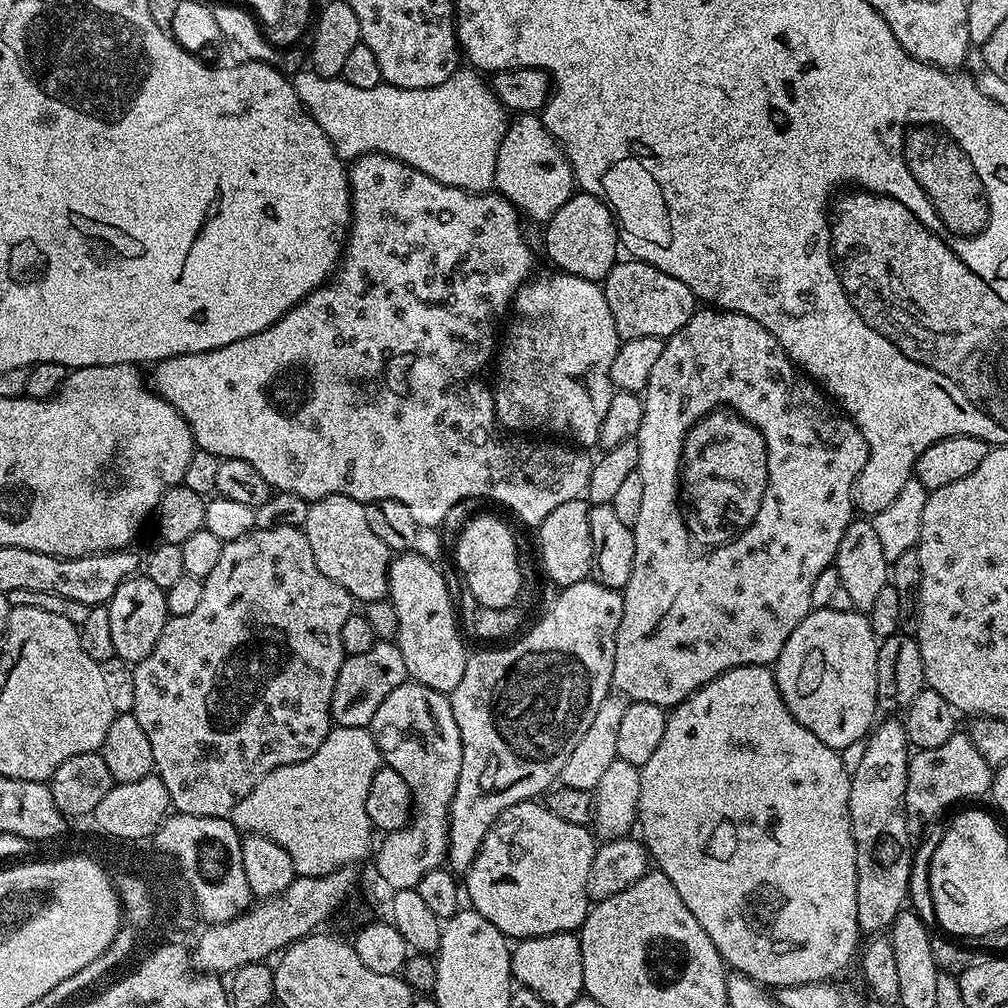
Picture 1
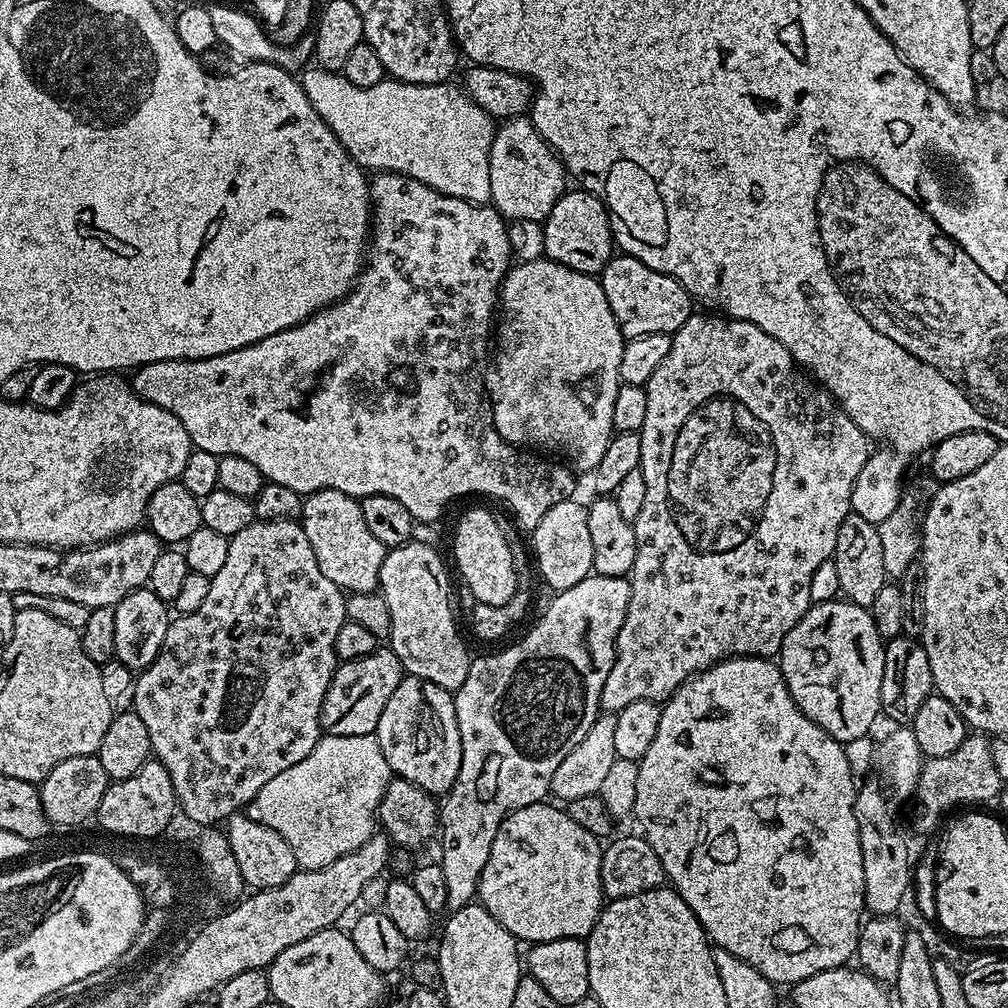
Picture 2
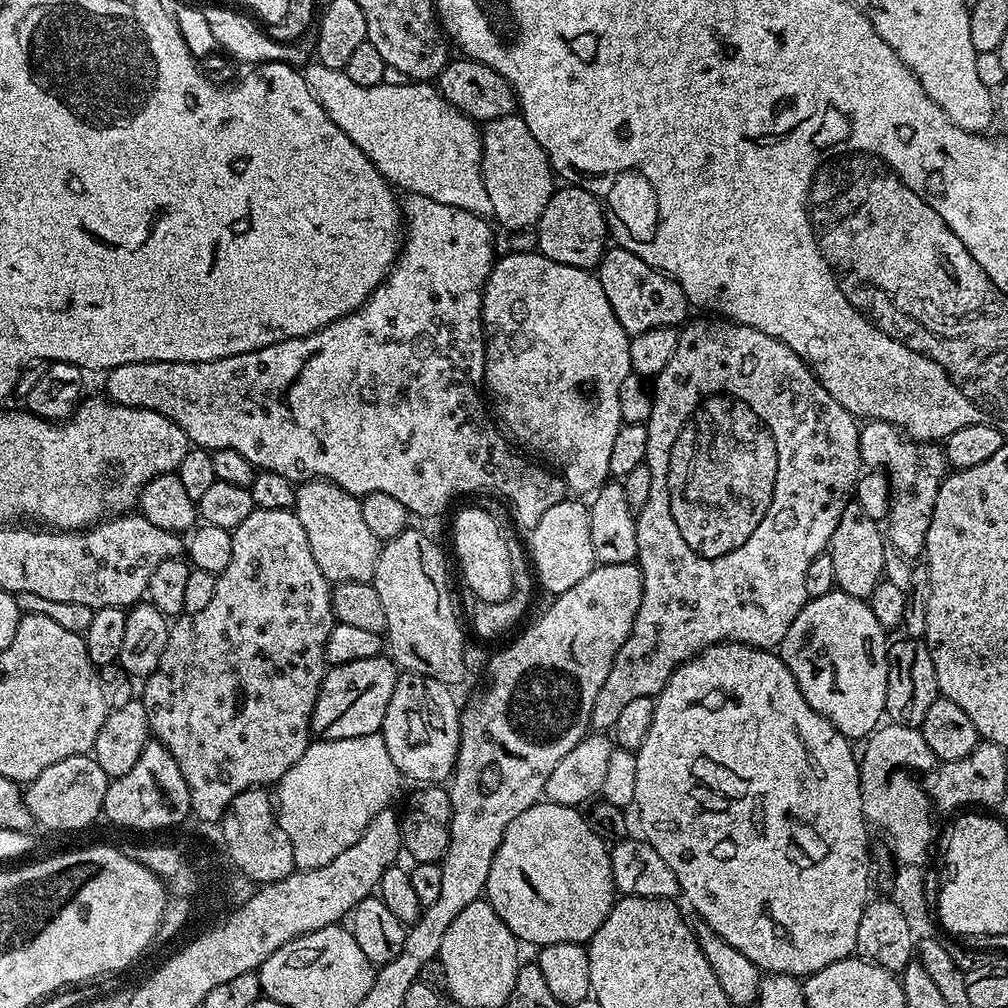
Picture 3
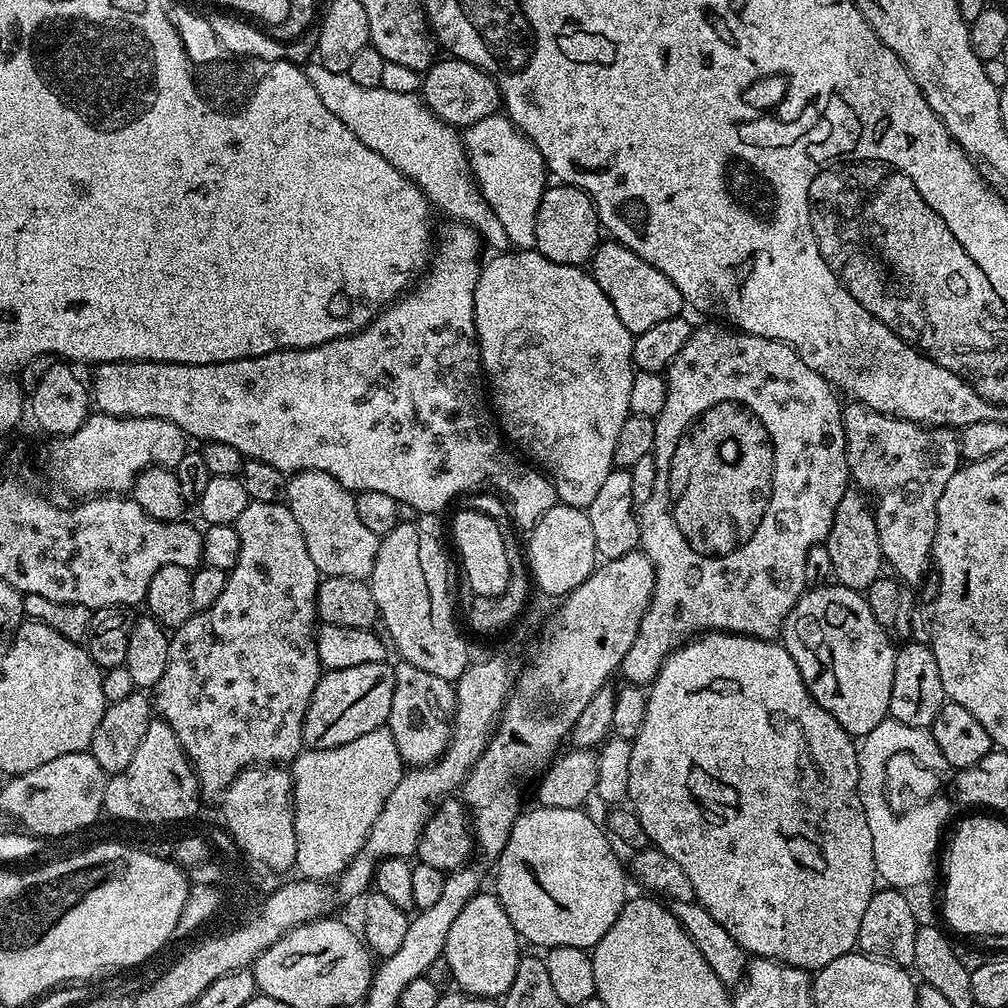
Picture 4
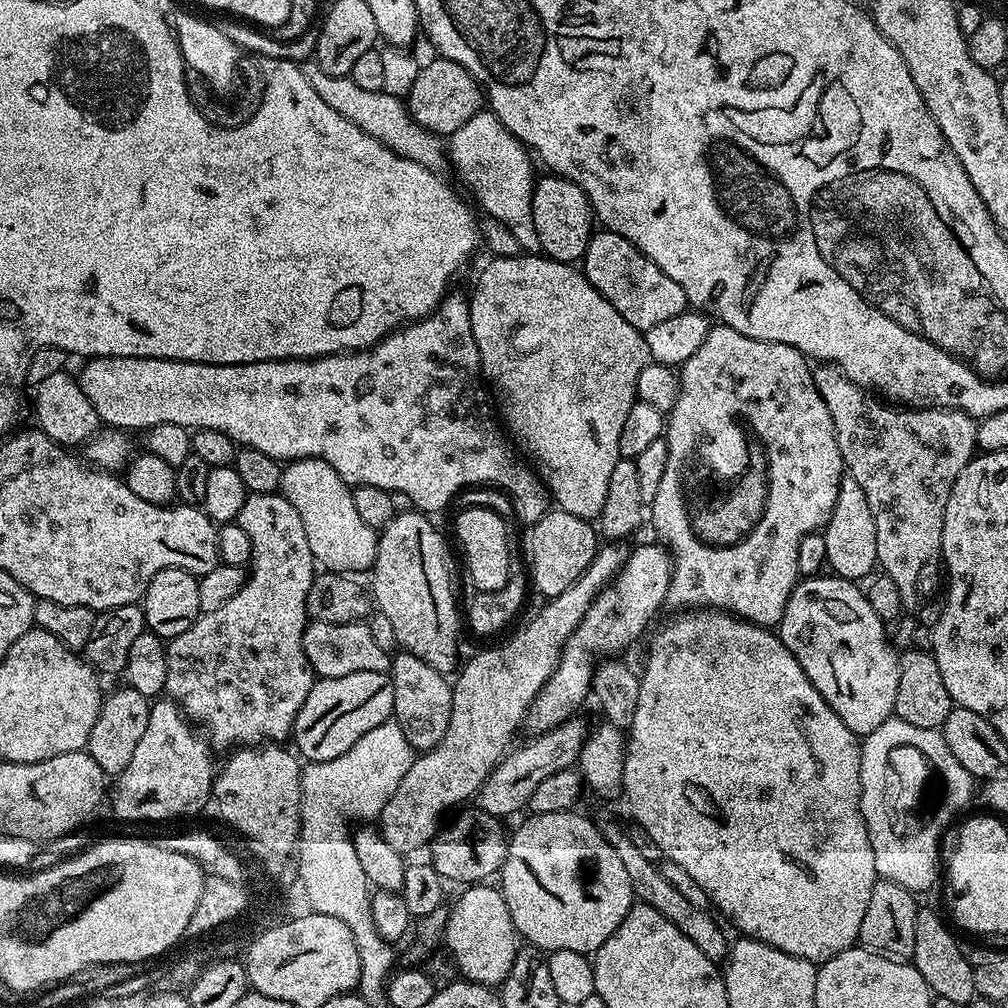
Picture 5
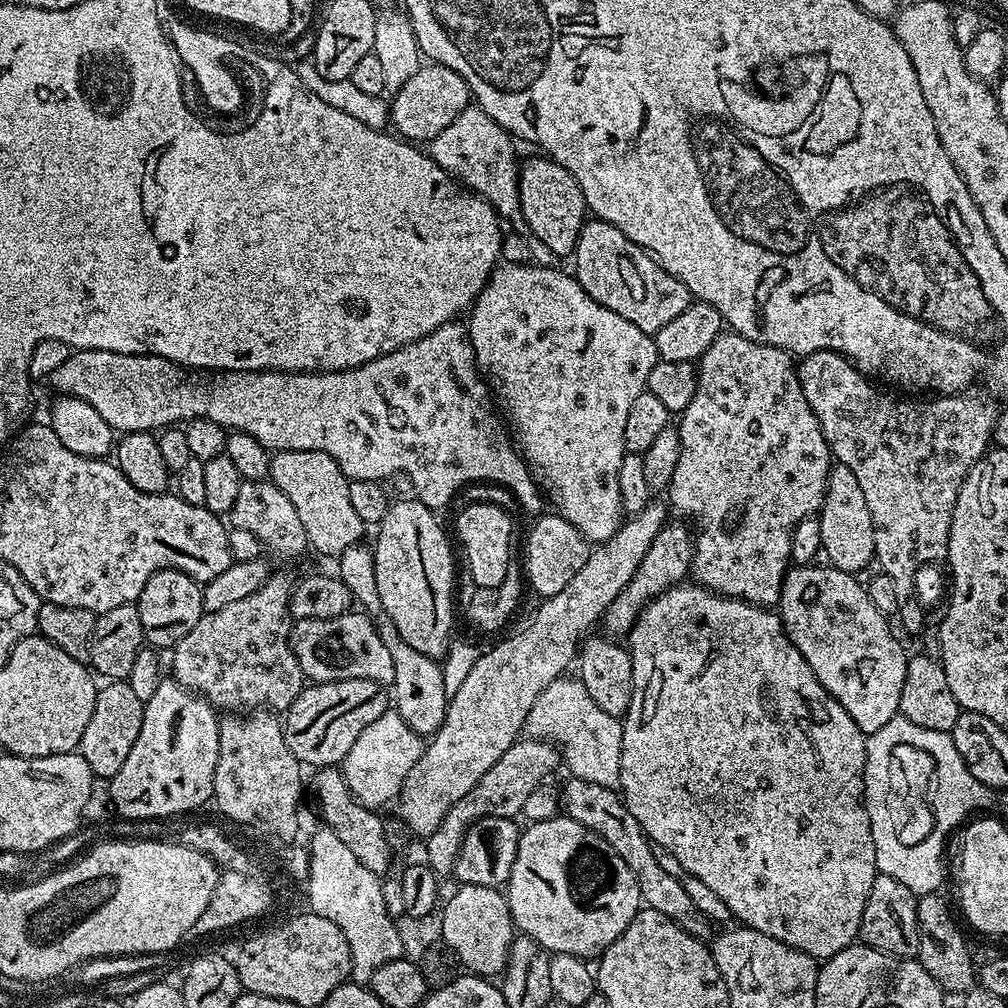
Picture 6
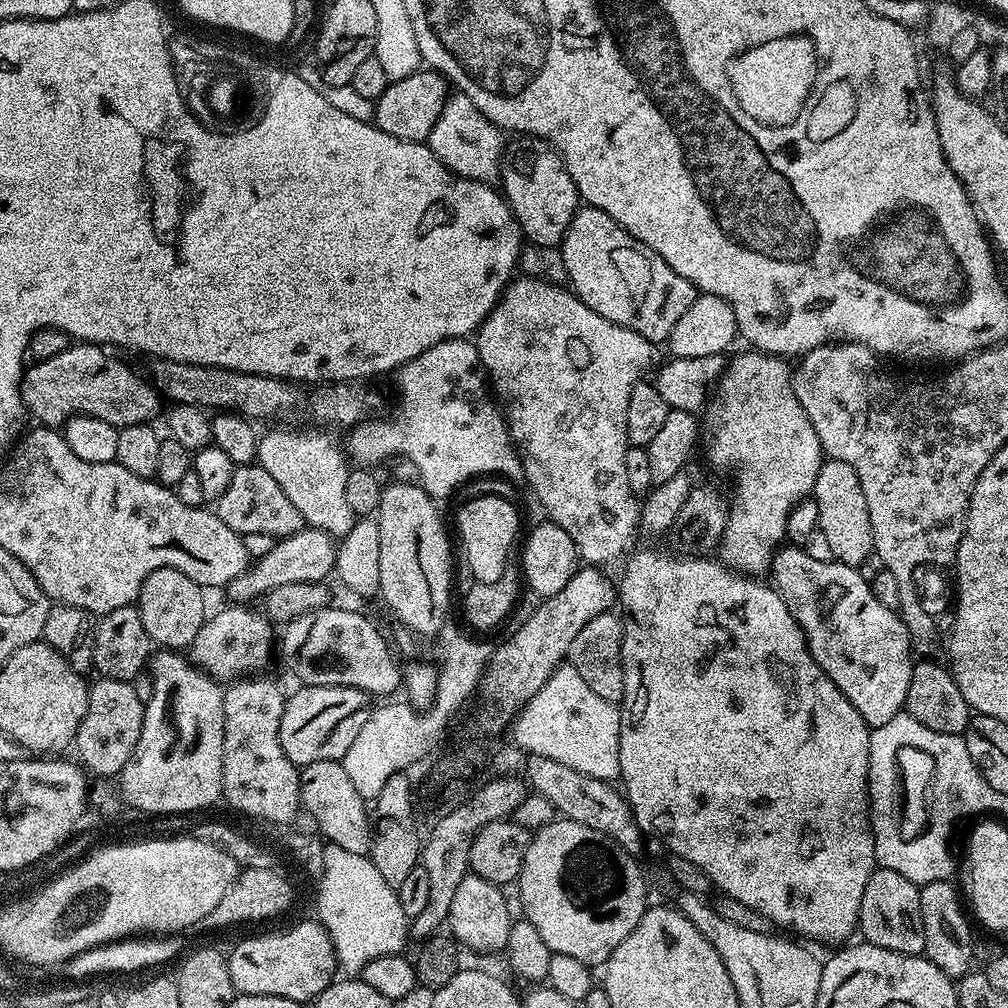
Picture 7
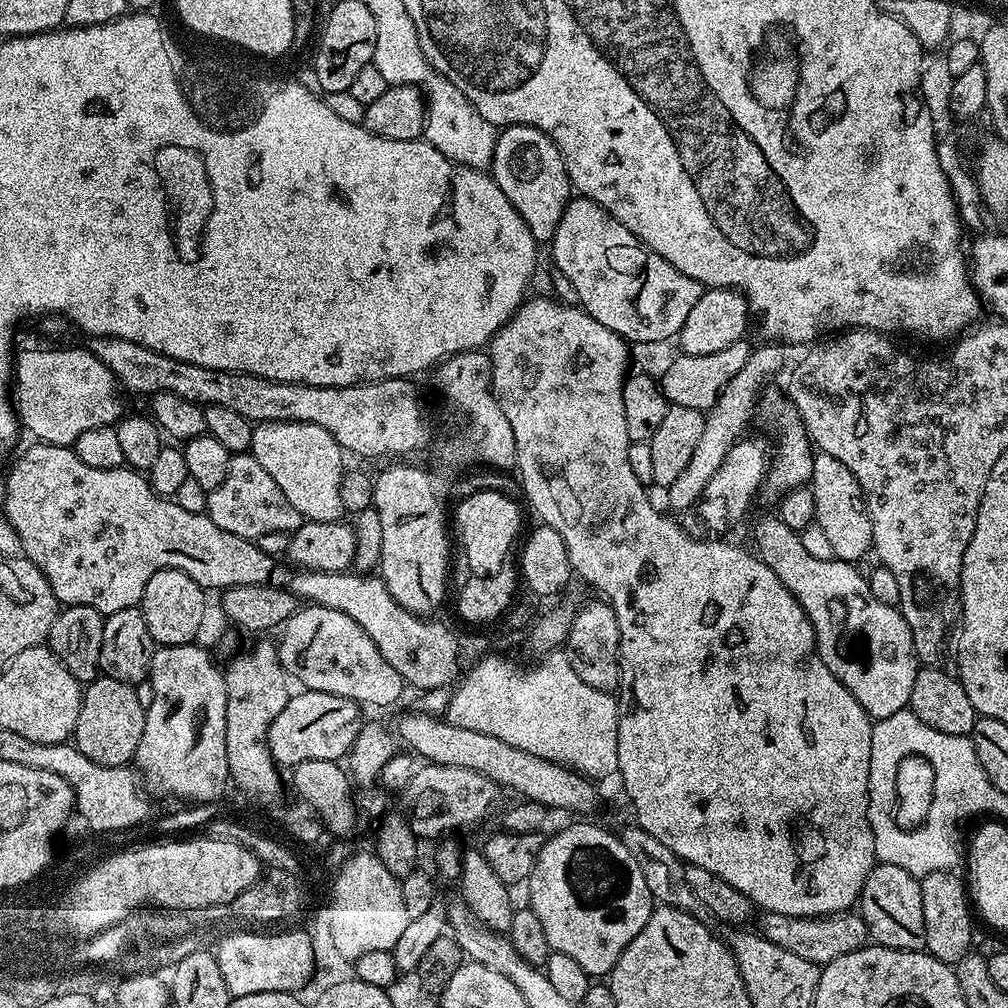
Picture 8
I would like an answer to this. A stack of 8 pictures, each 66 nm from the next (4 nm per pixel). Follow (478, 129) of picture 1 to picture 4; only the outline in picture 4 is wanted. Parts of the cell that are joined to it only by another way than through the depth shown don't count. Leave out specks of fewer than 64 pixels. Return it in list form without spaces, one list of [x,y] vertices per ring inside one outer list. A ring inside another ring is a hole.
[[[312,62],[306,68],[310,86],[322,98],[322,106],[354,133],[362,146],[370,146],[374,154],[382,154],[390,166],[394,166],[406,178],[410,178],[424,191],[433,205],[445,212],[445,217],[456,222],[471,224],[481,241],[497,253],[509,251],[506,229],[498,222],[498,214],[490,210],[486,198],[482,198],[480,187],[468,167],[468,152],[464,148],[461,133],[439,120],[424,105],[423,99],[412,92],[395,92],[389,86],[367,88],[350,82],[343,72],[326,70],[319,62]]]

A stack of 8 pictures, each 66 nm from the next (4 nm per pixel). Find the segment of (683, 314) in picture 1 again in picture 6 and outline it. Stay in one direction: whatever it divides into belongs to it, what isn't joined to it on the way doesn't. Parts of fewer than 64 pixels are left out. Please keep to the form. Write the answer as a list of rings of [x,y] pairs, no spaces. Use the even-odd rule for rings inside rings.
[[[592,218],[585,223],[583,230],[578,234],[575,260],[574,275],[582,290],[586,290],[586,294],[590,294],[594,302],[606,306],[606,310],[614,310],[614,314],[622,314],[626,322],[634,322],[638,330],[655,334],[662,330],[662,326],[666,326],[666,322],[678,318],[678,314],[682,314],[682,310],[689,306],[690,297],[683,282],[669,274],[649,252],[630,242],[630,238],[626,238],[626,234],[622,234],[622,230],[618,230],[618,226],[610,222]]]

